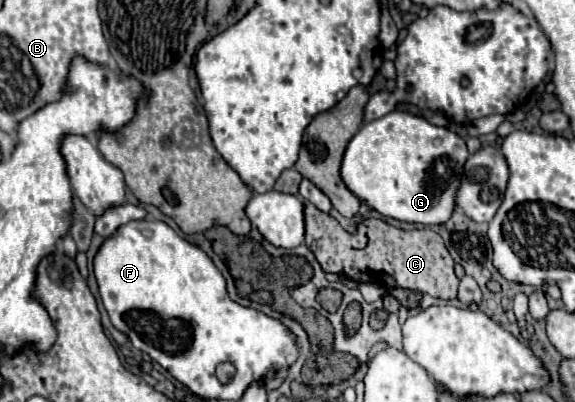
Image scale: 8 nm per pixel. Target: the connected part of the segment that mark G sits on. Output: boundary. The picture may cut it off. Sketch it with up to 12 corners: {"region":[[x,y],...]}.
{"region":[[407,111],[363,123],[341,181],[383,217],[443,225],[465,141]]}

